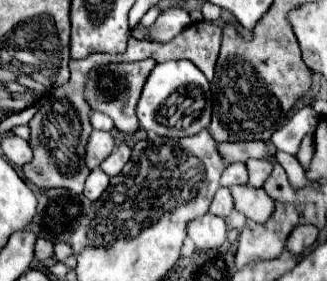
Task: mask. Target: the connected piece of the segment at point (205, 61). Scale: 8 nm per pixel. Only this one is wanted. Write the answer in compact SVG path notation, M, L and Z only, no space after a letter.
M199 21L199 23L191 23L169 43L159 43L159 41L149 43L149 41L137 41L135 37L131 37L127 43L127 51L121 55L121 61L140 61L151 57L157 63L163 63L171 59L187 59L195 63L201 69L201 73L211 81L215 75L215 61L217 61L219 45L221 45L221 27L207 23L207 21Z

